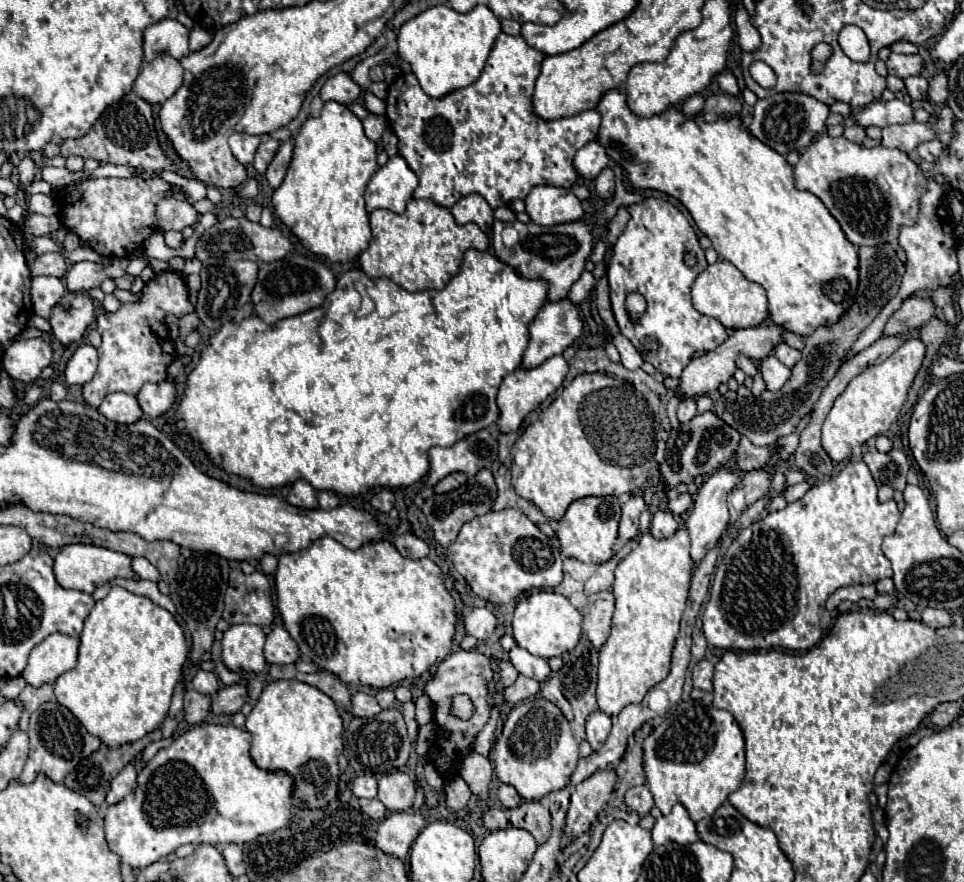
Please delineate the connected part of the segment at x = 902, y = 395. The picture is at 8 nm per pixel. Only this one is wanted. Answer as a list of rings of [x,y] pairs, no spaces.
[[[912,337],[902,347],[898,347],[884,363],[864,369],[848,383],[844,393],[834,401],[822,425],[822,447],[834,463],[848,459],[854,447],[886,433],[892,427],[892,423],[900,415],[916,373],[922,367],[924,353],[926,345],[918,337]]]

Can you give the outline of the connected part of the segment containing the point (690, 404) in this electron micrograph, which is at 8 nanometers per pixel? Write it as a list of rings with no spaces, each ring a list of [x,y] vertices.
[[[692,397],[682,399],[680,405],[678,405],[678,421],[680,421],[680,423],[686,423],[686,421],[690,421],[694,415],[696,415],[696,401],[694,401]]]

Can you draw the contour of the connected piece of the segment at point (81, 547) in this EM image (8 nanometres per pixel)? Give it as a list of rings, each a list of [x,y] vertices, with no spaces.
[[[72,543],[72,545],[60,547],[58,555],[54,557],[54,575],[64,589],[78,589],[86,593],[94,593],[94,589],[100,583],[106,583],[114,577],[134,577],[128,555],[106,549],[106,547],[84,545],[84,543]]]

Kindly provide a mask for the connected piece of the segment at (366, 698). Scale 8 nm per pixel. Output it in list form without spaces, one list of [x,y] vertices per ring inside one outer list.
[[[354,693],[352,695],[352,713],[356,717],[372,717],[378,715],[382,709],[378,705],[378,701],[374,699],[374,695],[368,693]]]

